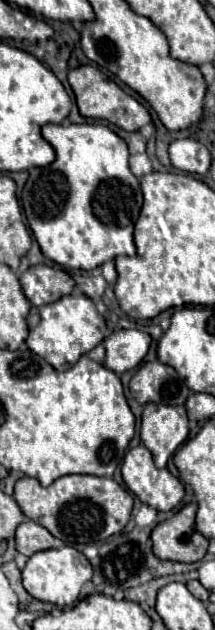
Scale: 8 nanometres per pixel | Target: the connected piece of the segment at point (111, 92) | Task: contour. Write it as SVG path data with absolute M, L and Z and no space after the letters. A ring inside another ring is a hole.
M79 66L75 70L69 72L69 84L73 88L75 100L81 116L85 118L101 119L127 130L127 132L135 132L141 126L151 122L151 116L147 112L145 106L141 106L133 96L129 96L127 92L123 92L109 76L105 76L97 66Z

